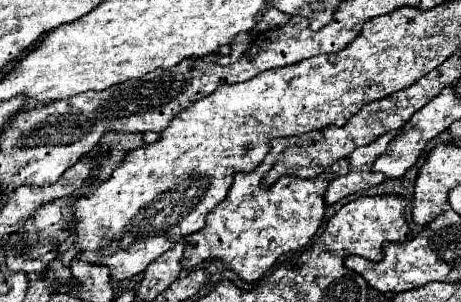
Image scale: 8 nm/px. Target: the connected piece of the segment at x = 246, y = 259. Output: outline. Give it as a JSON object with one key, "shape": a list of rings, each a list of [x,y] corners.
{"shape":[[[321,131],[307,133],[301,137],[287,137],[287,139],[273,139],[271,151],[267,159],[251,173],[237,173],[233,187],[227,193],[227,199],[211,211],[207,217],[207,223],[201,231],[191,233],[185,237],[185,253],[181,259],[181,265],[189,271],[197,267],[201,261],[207,259],[219,259],[229,269],[233,269],[241,281],[255,283],[261,279],[275,261],[289,251],[297,251],[309,243],[309,239],[319,231],[323,215],[325,215],[325,191],[327,185],[341,175],[347,175],[349,163],[337,161],[327,171],[317,175],[315,179],[299,179],[285,175],[279,179],[271,189],[261,187],[263,175],[275,165],[279,153],[293,145],[303,145],[307,139],[321,137]]]}

